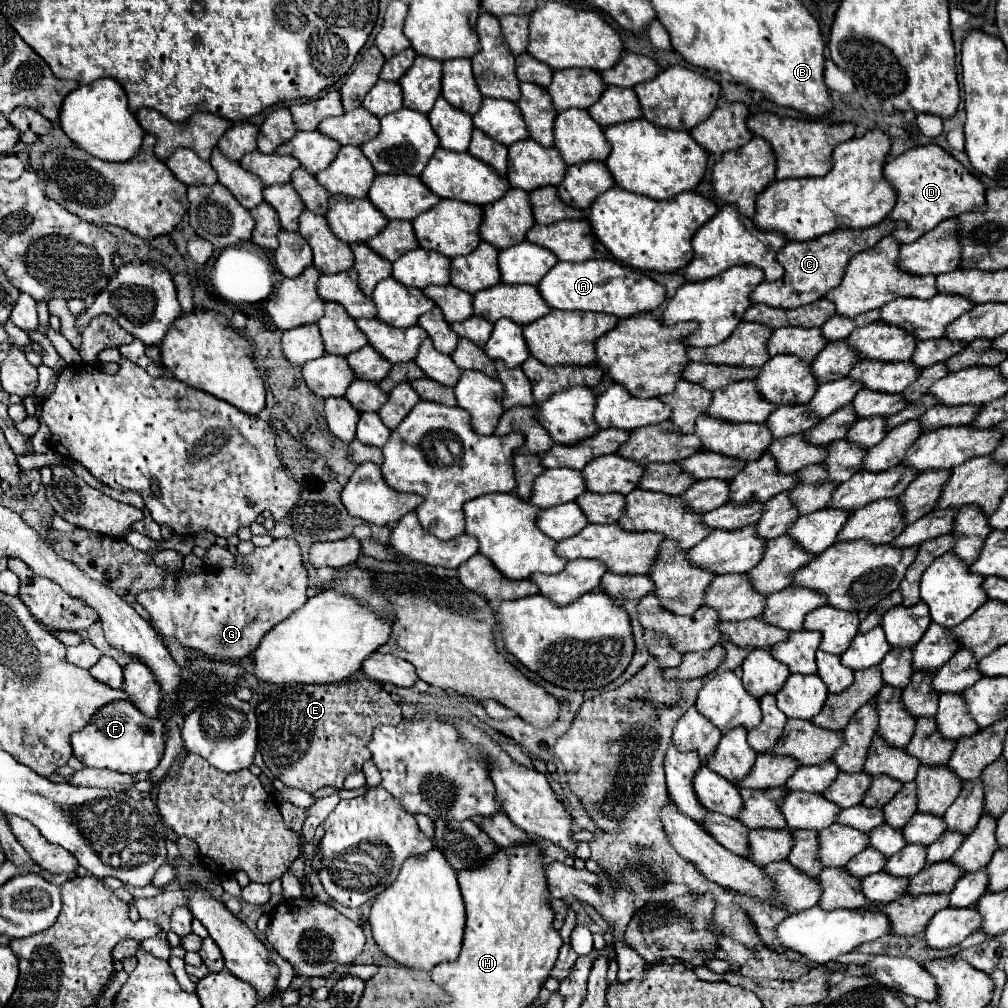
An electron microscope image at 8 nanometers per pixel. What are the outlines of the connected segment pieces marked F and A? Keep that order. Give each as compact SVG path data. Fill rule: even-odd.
M113 702L101 708L97 716L93 716L91 724L81 732L71 736L71 746L75 758L85 762L91 768L109 768L117 772L151 772L163 752L165 752L165 734L159 718L147 718L137 712L131 702Z
M587 260L587 262L557 262L539 282L539 292L551 308L559 310L581 310L581 312L605 312L617 318L631 318L633 314L643 314L659 308L665 300L665 286L651 280L643 272L623 266L613 260Z

